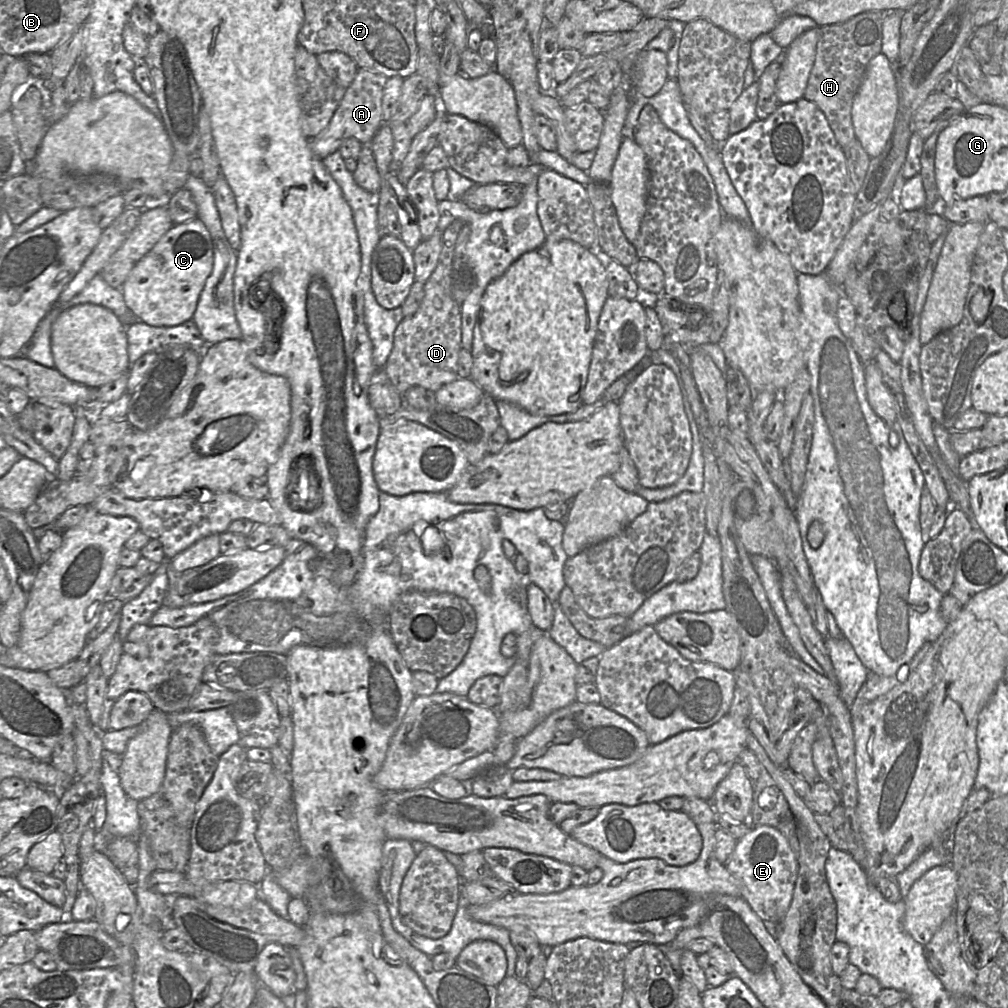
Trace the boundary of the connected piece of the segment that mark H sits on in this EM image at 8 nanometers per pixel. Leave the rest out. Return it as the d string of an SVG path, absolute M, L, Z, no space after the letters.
M869 11L844 23L819 27L815 62L803 98L816 104L823 112L841 147L856 139L852 105L869 62L881 53L883 19L883 11Z

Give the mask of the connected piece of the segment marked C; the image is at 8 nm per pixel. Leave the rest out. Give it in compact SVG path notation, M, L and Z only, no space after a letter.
M197 217L174 224L131 269L122 289L126 306L150 326L174 326L193 317L201 291L213 267L210 234Z

